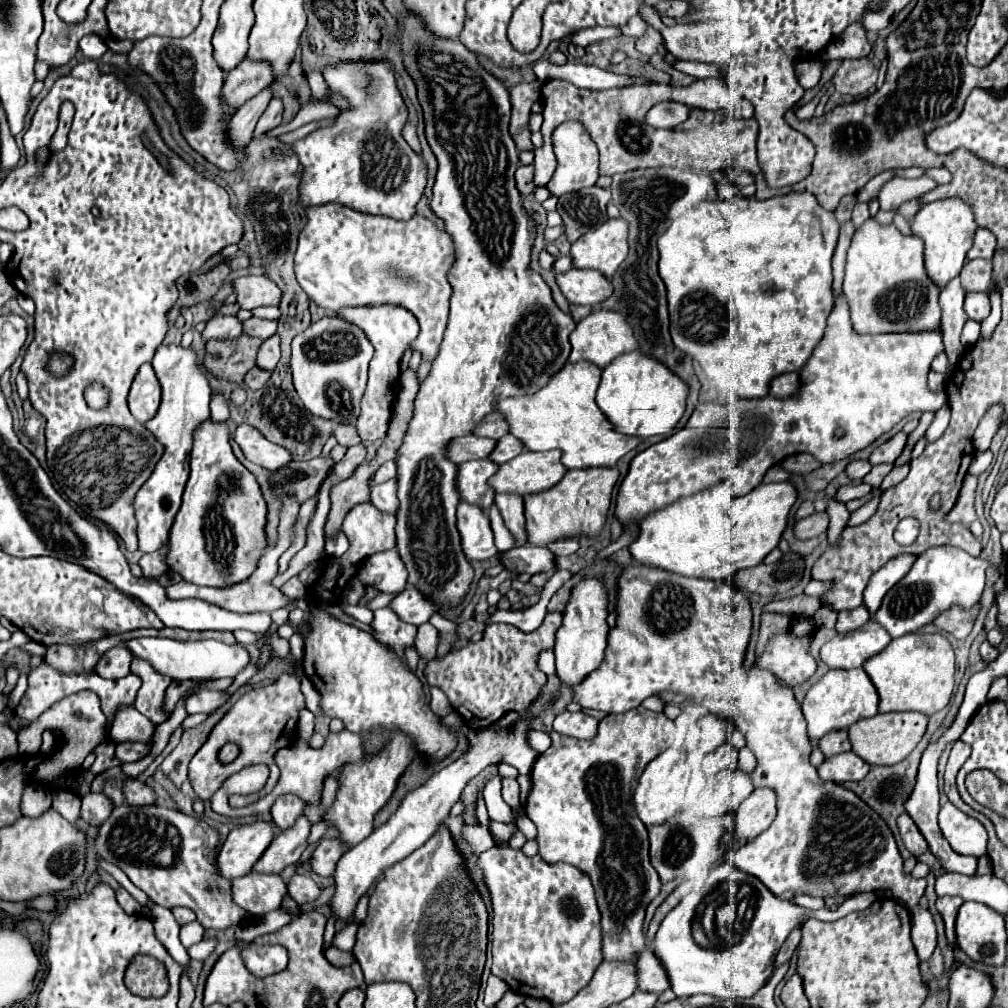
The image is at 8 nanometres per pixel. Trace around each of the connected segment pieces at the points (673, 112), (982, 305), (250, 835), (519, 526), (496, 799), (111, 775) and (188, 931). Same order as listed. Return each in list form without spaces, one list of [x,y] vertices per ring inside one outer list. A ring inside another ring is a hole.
[[[660,102],[648,112],[646,122],[656,128],[676,128],[682,122],[686,122],[688,116],[690,116],[690,110],[684,104]]]
[[[968,292],[964,308],[968,312],[970,320],[982,322],[990,314],[990,300],[986,292]]]
[[[256,820],[252,824],[234,828],[226,838],[218,860],[224,878],[234,880],[238,876],[246,876],[272,840],[272,824],[264,820]]]
[[[496,494],[496,506],[500,508],[504,524],[512,532],[516,546],[524,546],[526,544],[524,498],[518,494]]]
[[[494,776],[484,788],[484,802],[486,802],[486,808],[488,808],[488,816],[492,820],[516,826],[516,820],[512,816],[512,808],[502,800],[500,780],[502,780],[502,776]]]
[[[110,768],[102,774],[98,774],[92,782],[92,792],[104,792],[112,798],[114,806],[122,806],[124,804],[124,782],[128,780],[128,776],[122,772],[122,768]]]
[[[190,922],[180,928],[180,942],[184,948],[190,948],[198,942],[198,922]]]

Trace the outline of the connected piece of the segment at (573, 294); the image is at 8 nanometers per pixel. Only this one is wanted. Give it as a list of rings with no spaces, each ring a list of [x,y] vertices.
[[[572,268],[568,272],[556,274],[556,282],[570,304],[600,304],[610,298],[612,282],[598,270]]]

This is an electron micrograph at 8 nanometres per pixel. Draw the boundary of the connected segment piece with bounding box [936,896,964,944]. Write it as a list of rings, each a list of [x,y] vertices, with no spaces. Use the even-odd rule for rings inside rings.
[[[942,896],[936,900],[936,910],[942,914],[944,918],[944,924],[946,924],[946,936],[948,936],[948,942],[956,944],[956,934],[954,934],[954,920],[956,920],[956,914],[958,914],[958,908],[962,906],[962,898],[960,896]]]

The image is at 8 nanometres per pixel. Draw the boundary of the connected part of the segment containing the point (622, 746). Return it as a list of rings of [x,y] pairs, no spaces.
[[[638,706],[624,714],[608,714],[600,720],[598,736],[592,742],[574,740],[570,736],[562,736],[552,732],[552,746],[538,756],[532,768],[534,788],[526,802],[528,818],[538,828],[538,846],[540,856],[546,862],[566,862],[582,870],[596,890],[598,908],[602,912],[602,938],[604,938],[604,958],[632,958],[646,948],[646,938],[642,934],[642,922],[646,914],[646,906],[652,902],[654,896],[660,892],[660,878],[650,864],[648,858],[648,832],[646,826],[640,822],[632,794],[636,782],[640,778],[640,770],[662,754],[674,742],[674,722],[668,720],[664,714],[656,714]]]

